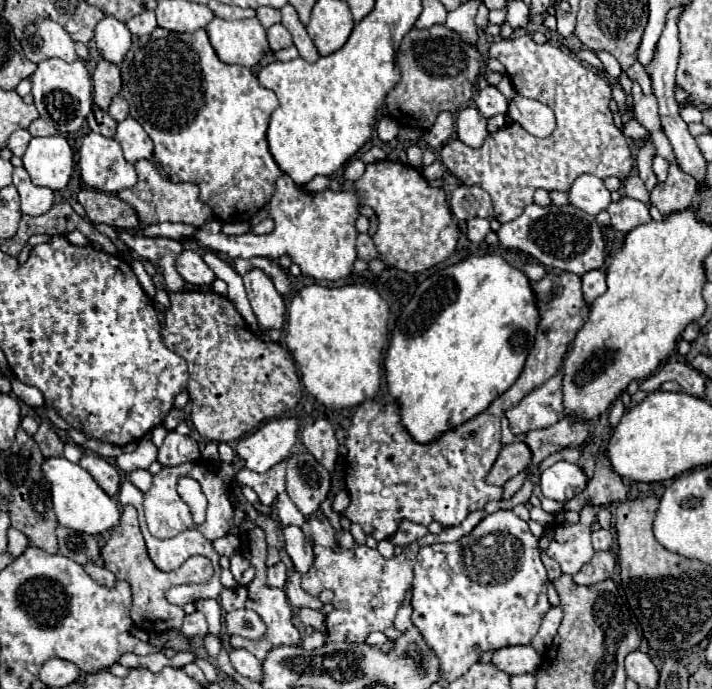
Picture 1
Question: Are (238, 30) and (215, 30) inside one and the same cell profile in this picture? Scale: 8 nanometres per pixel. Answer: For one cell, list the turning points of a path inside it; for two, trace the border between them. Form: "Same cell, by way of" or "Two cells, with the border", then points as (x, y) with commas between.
Same cell, by way of (225, 29)

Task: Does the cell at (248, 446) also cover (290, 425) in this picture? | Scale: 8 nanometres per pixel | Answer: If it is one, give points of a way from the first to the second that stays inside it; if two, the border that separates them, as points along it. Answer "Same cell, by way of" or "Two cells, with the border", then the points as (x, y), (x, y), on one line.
Same cell, by way of (278, 440)

